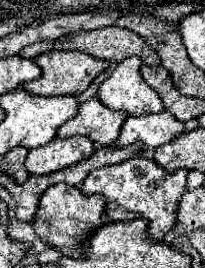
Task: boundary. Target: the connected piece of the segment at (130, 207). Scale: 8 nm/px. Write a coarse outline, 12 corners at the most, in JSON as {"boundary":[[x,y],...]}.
{"boundary":[[147,157],[95,169],[81,191],[109,221],[145,217],[161,241],[177,221],[187,169]]}

